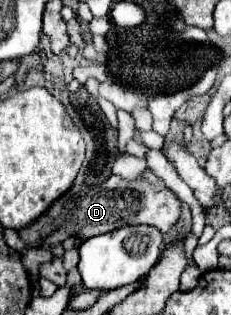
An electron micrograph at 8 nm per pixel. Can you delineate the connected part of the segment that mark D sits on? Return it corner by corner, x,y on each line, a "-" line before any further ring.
148,173
148,181
122,181
120,177
112,175
98,187
72,185
34,223
18,229
18,235
32,247
52,249
54,245
64,243
70,237
84,241
94,235
102,235
126,225
152,225
166,235
174,227
178,217
180,217
178,197
170,189
166,189
164,183
154,173

